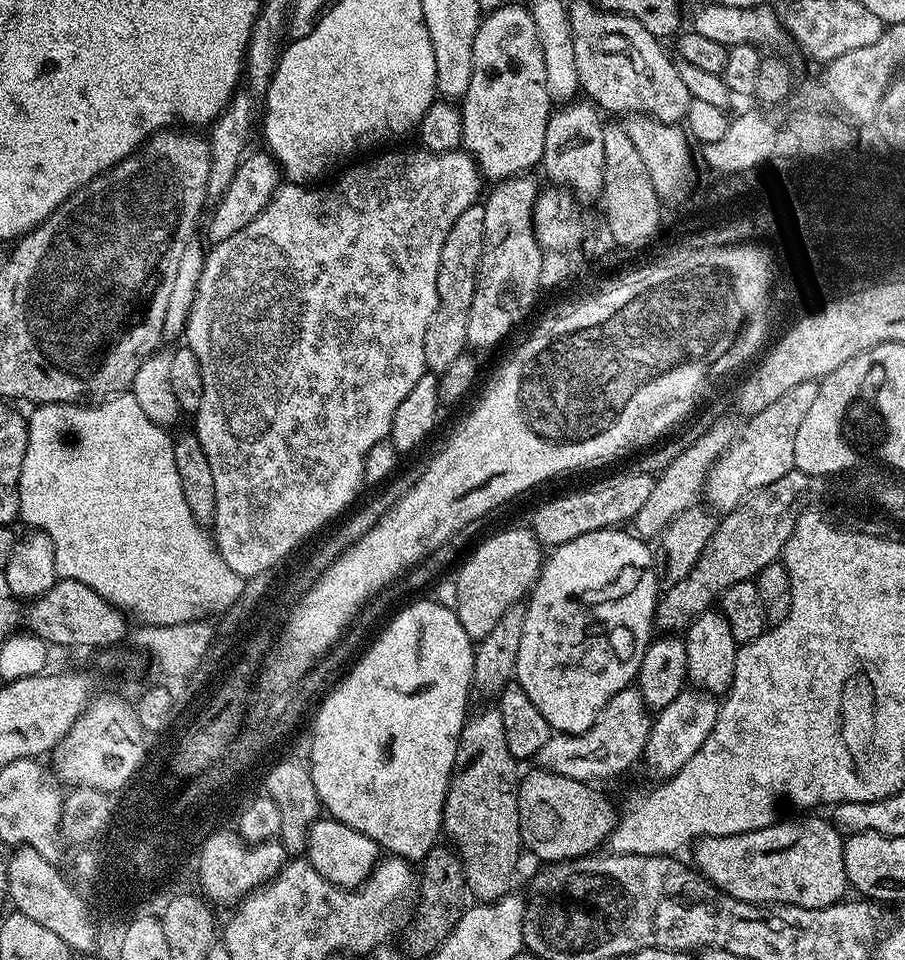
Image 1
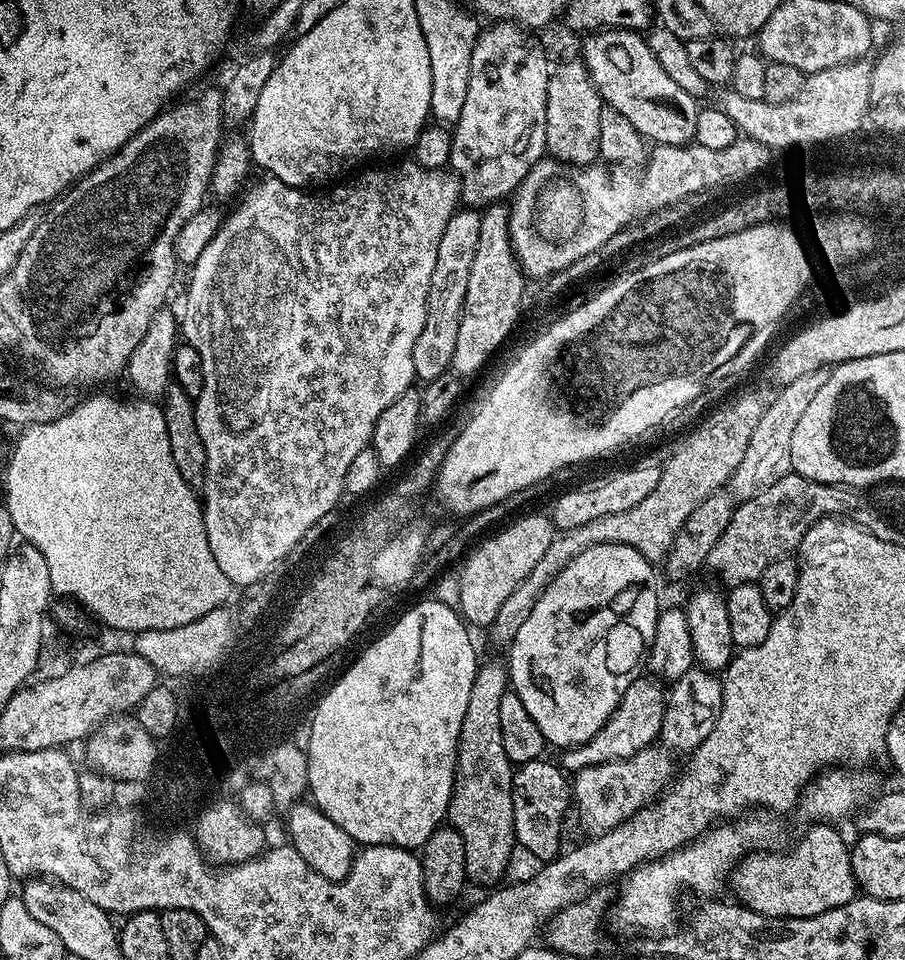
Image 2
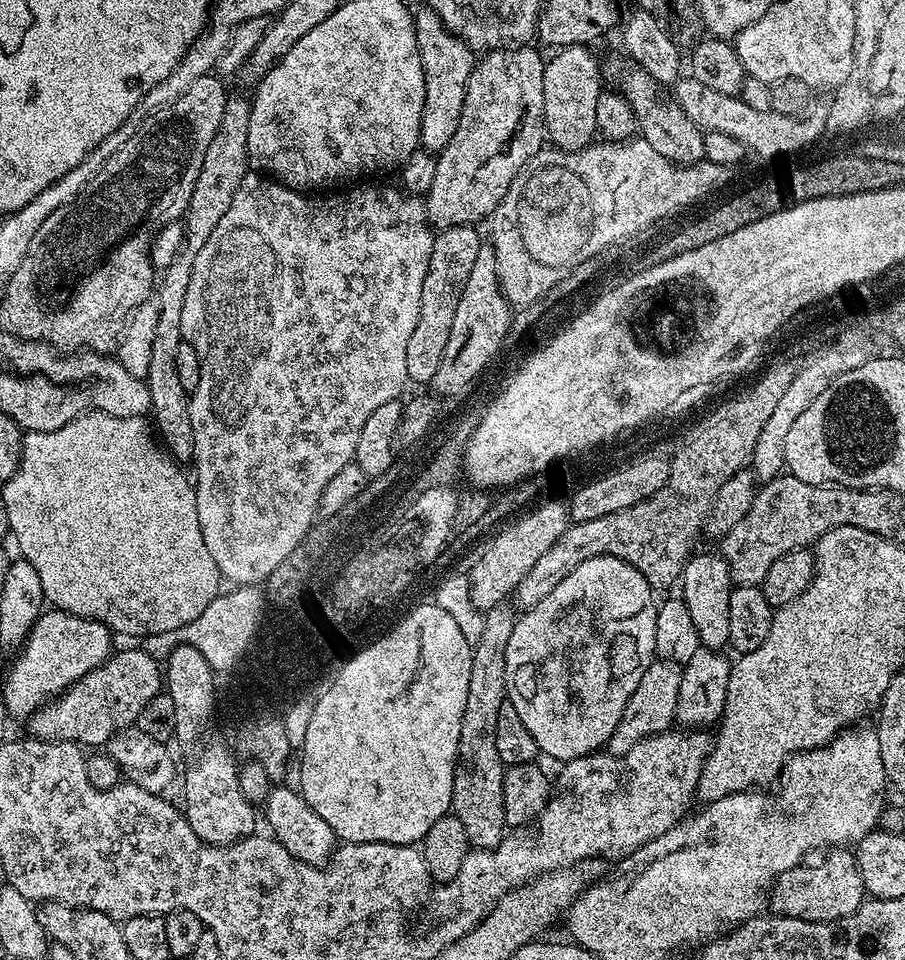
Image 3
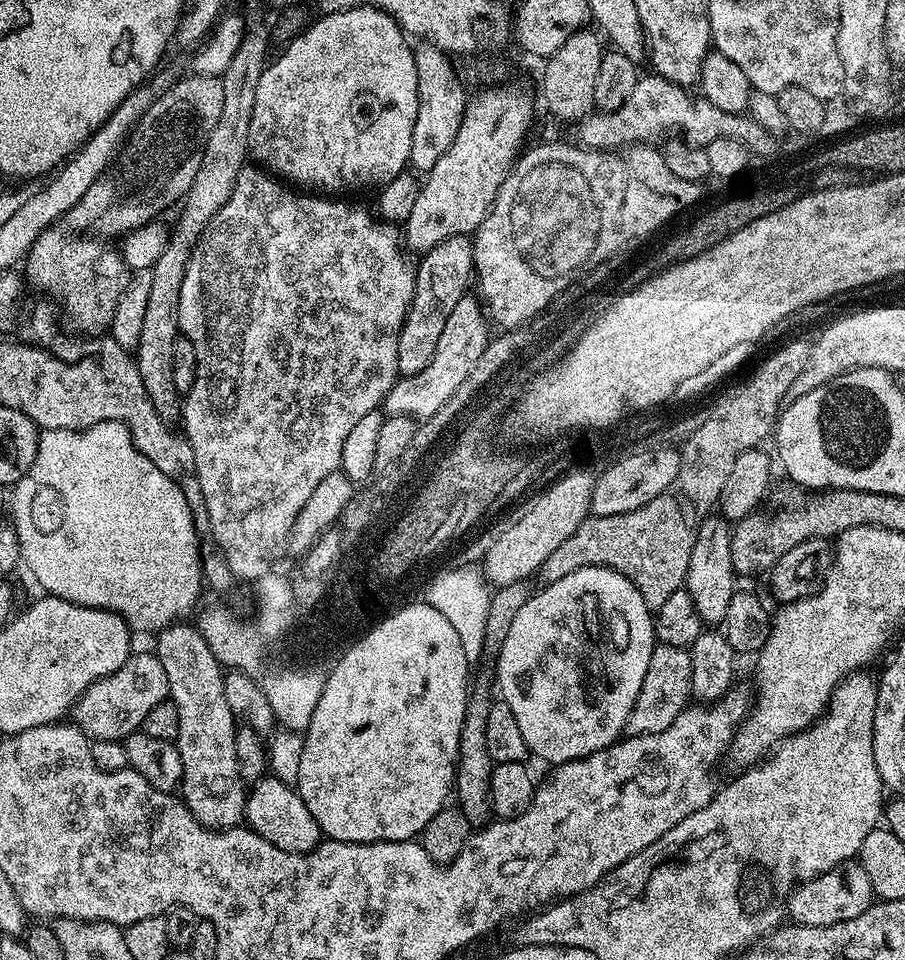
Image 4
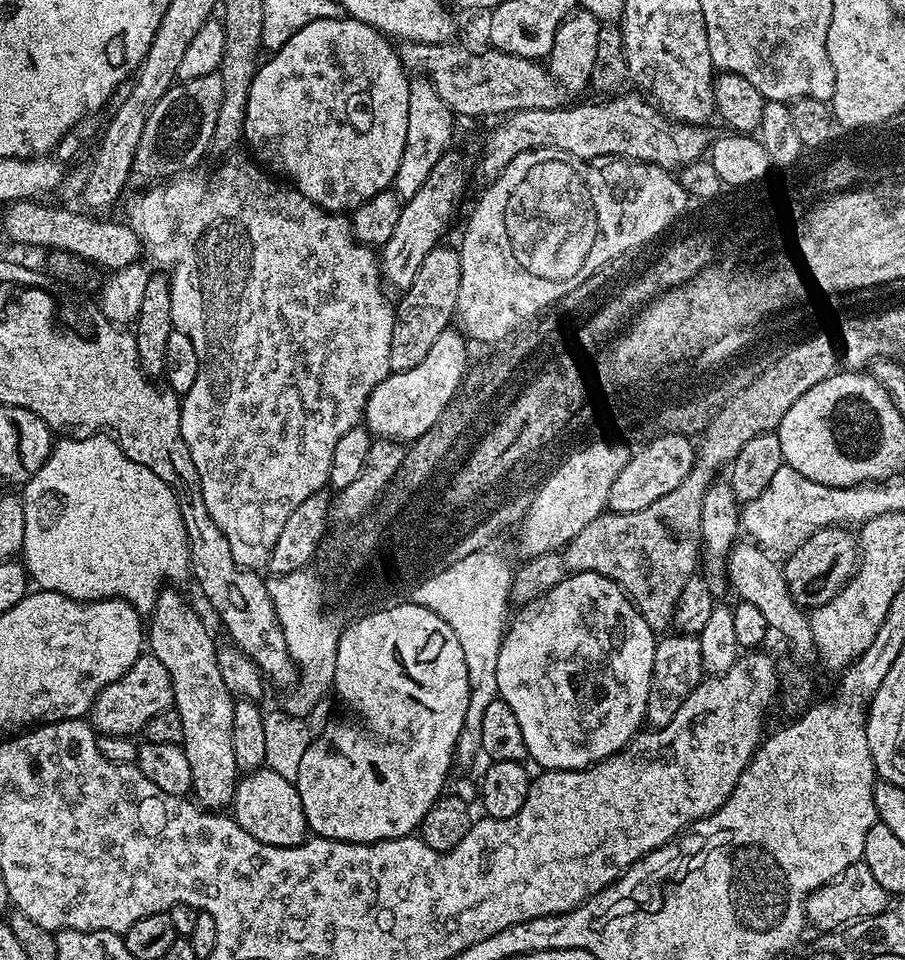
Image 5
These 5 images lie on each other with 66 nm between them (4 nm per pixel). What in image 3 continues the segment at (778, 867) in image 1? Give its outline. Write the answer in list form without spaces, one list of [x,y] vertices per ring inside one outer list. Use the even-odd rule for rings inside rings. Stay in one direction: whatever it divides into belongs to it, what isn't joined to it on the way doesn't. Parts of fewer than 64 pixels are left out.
[[[841,846],[831,849],[825,856],[828,857],[821,864],[805,862],[776,879],[770,893],[770,908],[775,915],[826,921],[846,918],[860,909],[866,893],[855,855]]]

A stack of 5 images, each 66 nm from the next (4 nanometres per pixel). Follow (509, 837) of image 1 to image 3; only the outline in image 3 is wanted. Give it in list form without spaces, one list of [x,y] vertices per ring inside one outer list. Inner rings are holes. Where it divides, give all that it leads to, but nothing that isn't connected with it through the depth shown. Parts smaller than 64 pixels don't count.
[[[505,603],[496,604],[483,615],[482,632],[471,656],[470,681],[458,738],[456,773],[452,787],[451,815],[462,822],[466,838],[473,849],[493,848],[506,834],[502,810],[502,778],[505,765],[495,749],[494,733],[498,710],[507,699],[505,690],[506,648],[516,621],[513,609]]]

